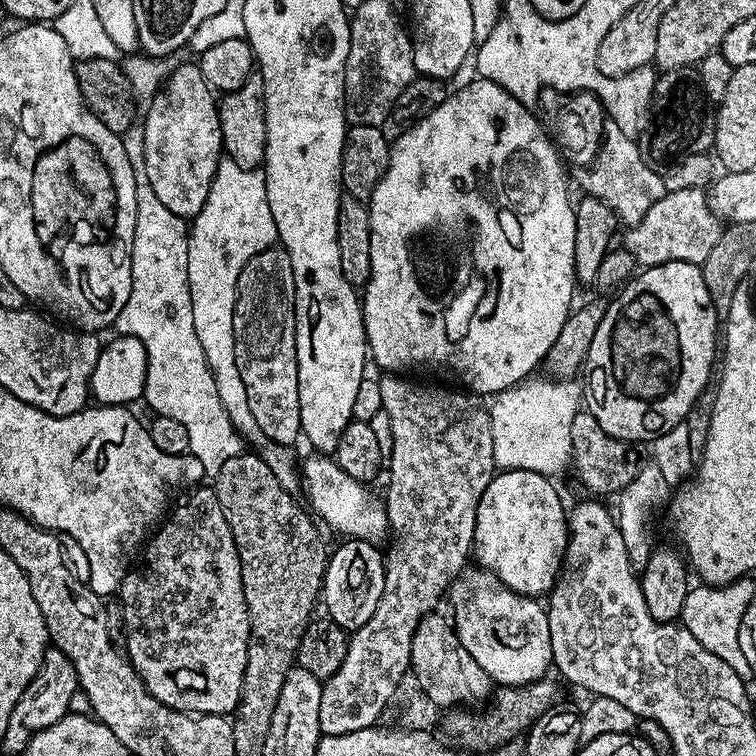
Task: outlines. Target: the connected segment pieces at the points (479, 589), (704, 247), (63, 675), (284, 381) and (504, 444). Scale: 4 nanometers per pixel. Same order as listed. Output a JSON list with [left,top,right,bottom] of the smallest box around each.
[[446,571,553,687],[622,189,722,268],[2,646,79,754],[234,246,301,446],[490,378,582,478]]

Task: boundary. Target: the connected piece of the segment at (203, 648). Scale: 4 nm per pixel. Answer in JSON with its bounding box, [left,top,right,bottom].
[118,486,250,716]

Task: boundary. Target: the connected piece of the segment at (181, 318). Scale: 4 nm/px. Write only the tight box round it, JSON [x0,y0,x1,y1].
[114,127,246,478]

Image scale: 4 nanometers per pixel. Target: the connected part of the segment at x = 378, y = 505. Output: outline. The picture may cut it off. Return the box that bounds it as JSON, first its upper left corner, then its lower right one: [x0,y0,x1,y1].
[300,454,389,542]

